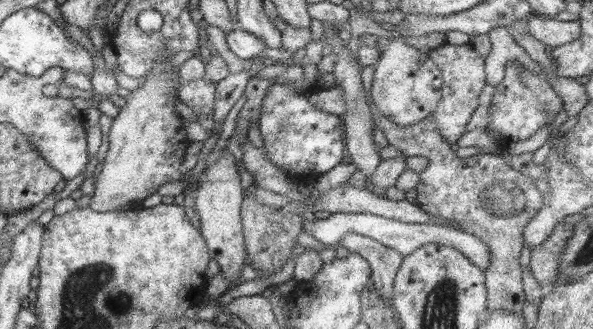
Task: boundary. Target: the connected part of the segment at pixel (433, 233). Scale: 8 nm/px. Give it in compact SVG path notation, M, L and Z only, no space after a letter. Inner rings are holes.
M338 212L337 214L331 214L326 219L316 218L314 221L304 219L302 228L309 231L320 243L332 245L333 247L340 242L345 233L359 233L379 241L382 245L395 249L398 253L401 253L402 257L414 253L419 247L427 243L437 243L438 245L453 247L456 251L462 252L462 255L477 264L479 268L494 267L491 263L489 247L480 238L450 226L429 223L402 223L401 221L389 220L370 214Z

